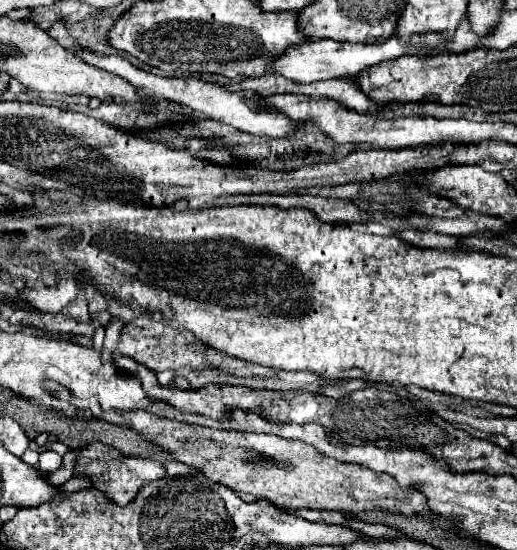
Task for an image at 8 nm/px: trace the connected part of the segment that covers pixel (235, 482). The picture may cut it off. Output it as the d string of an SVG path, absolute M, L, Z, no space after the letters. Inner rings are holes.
M47 381L47 390L57 399L67 401L79 409L91 411L97 419L107 419L117 425L127 425L131 429L137 429L153 443L161 445L165 451L169 451L177 461L195 465L201 471L205 471L205 477L233 489L233 491L245 491L253 493L259 499L267 499L279 507L291 507L291 509L327 509L327 511L343 511L343 513L361 513L367 509L387 509L403 515L421 515L423 519L429 519L425 515L425 499L421 499L419 491L405 491L395 483L391 475L381 475L375 471L369 471L361 465L353 463L341 463L337 459L329 459L325 455L317 455L313 447L305 447L303 443L289 443L289 439L281 439L277 435L267 433L213 433L213 439L207 437L191 437L185 439L185 425L177 423L167 417L159 417L147 411L127 411L117 413L109 411L103 413L97 397L87 399L77 398L68 389L55 381ZM265 459L273 461L285 461L287 467L281 469L277 465L267 465Z

